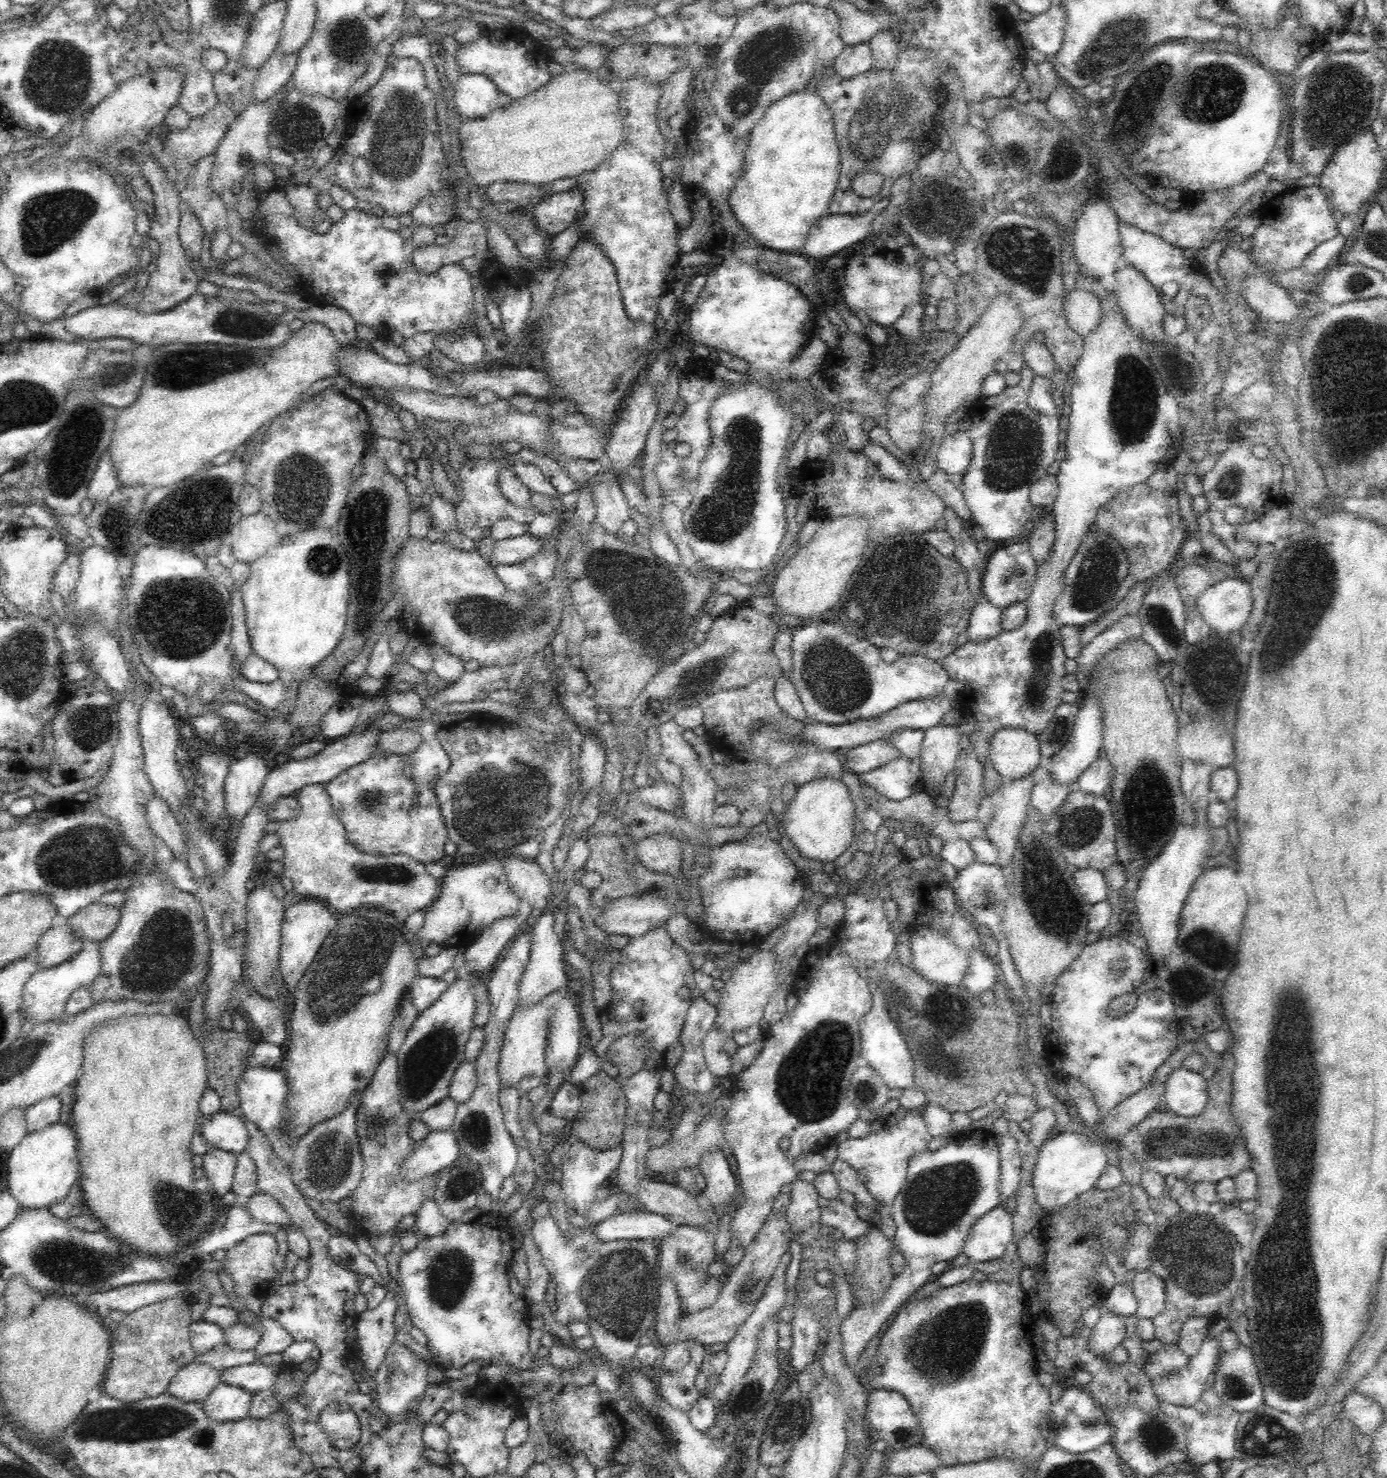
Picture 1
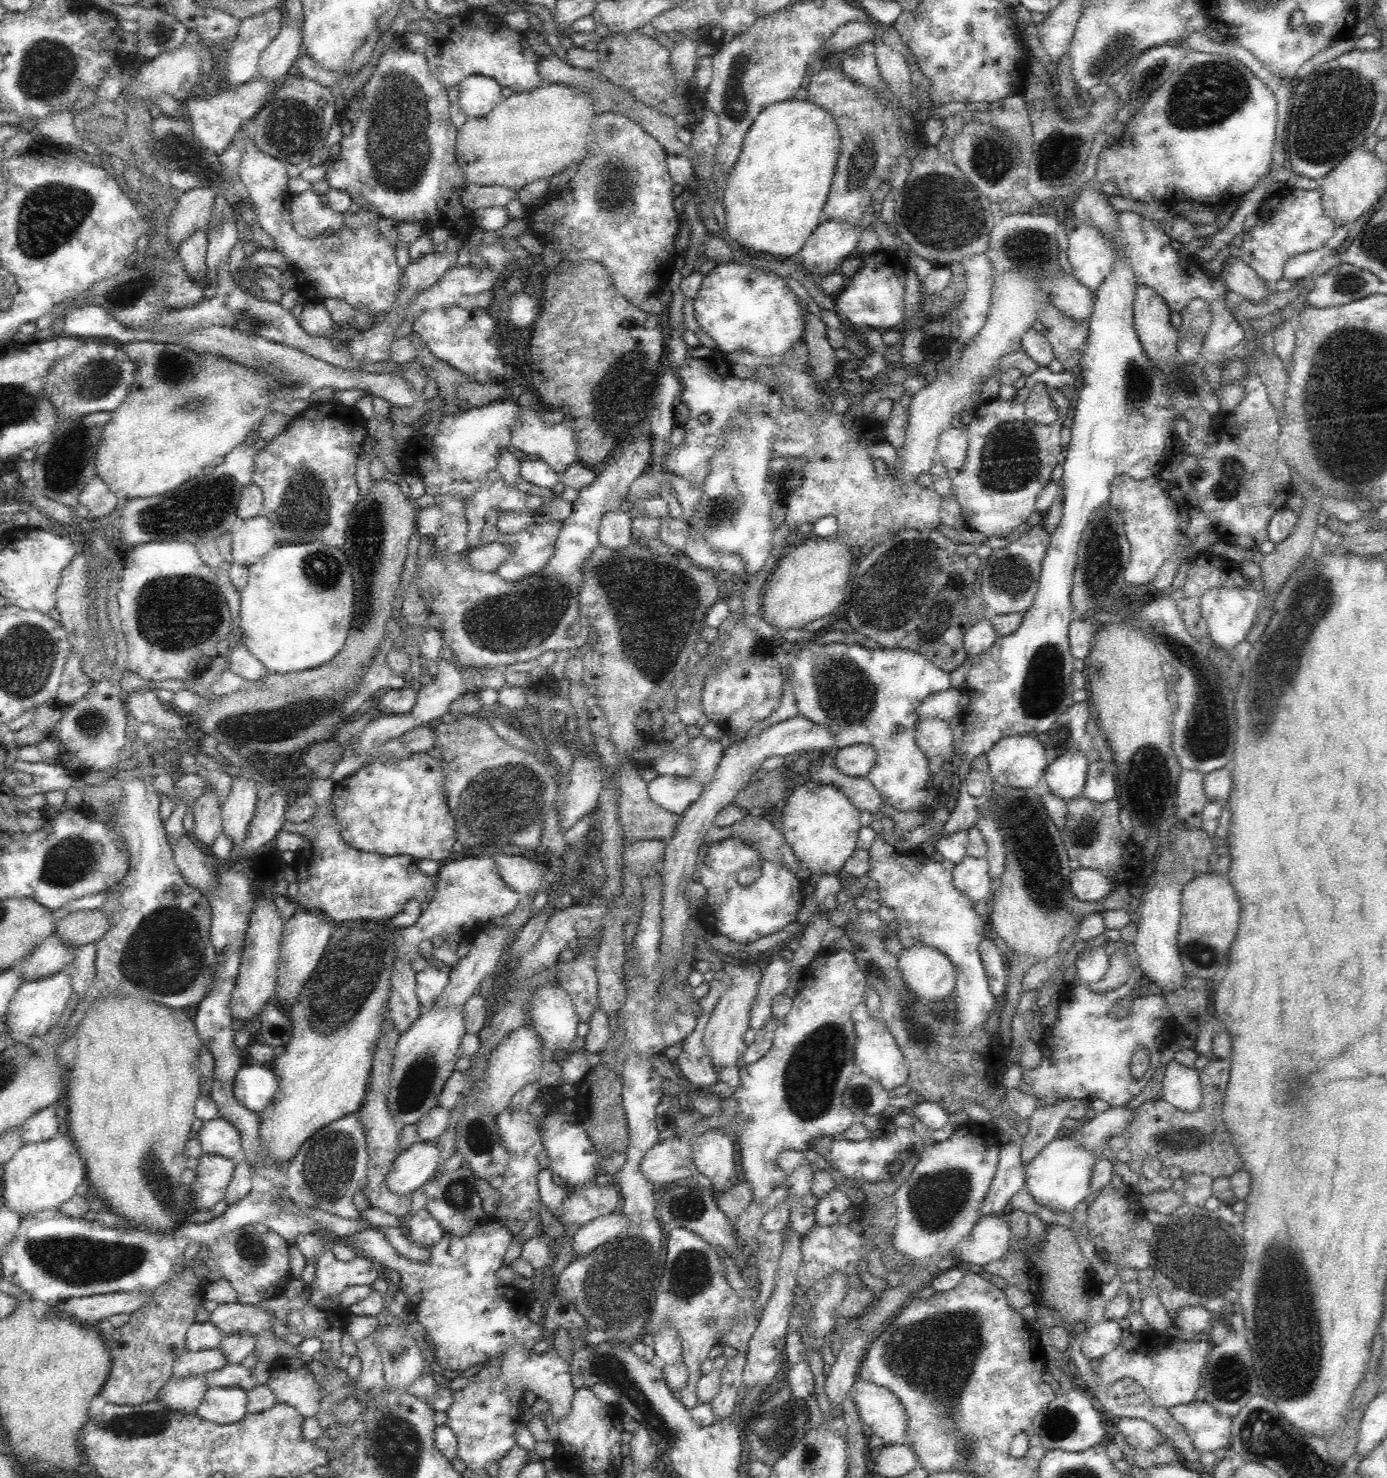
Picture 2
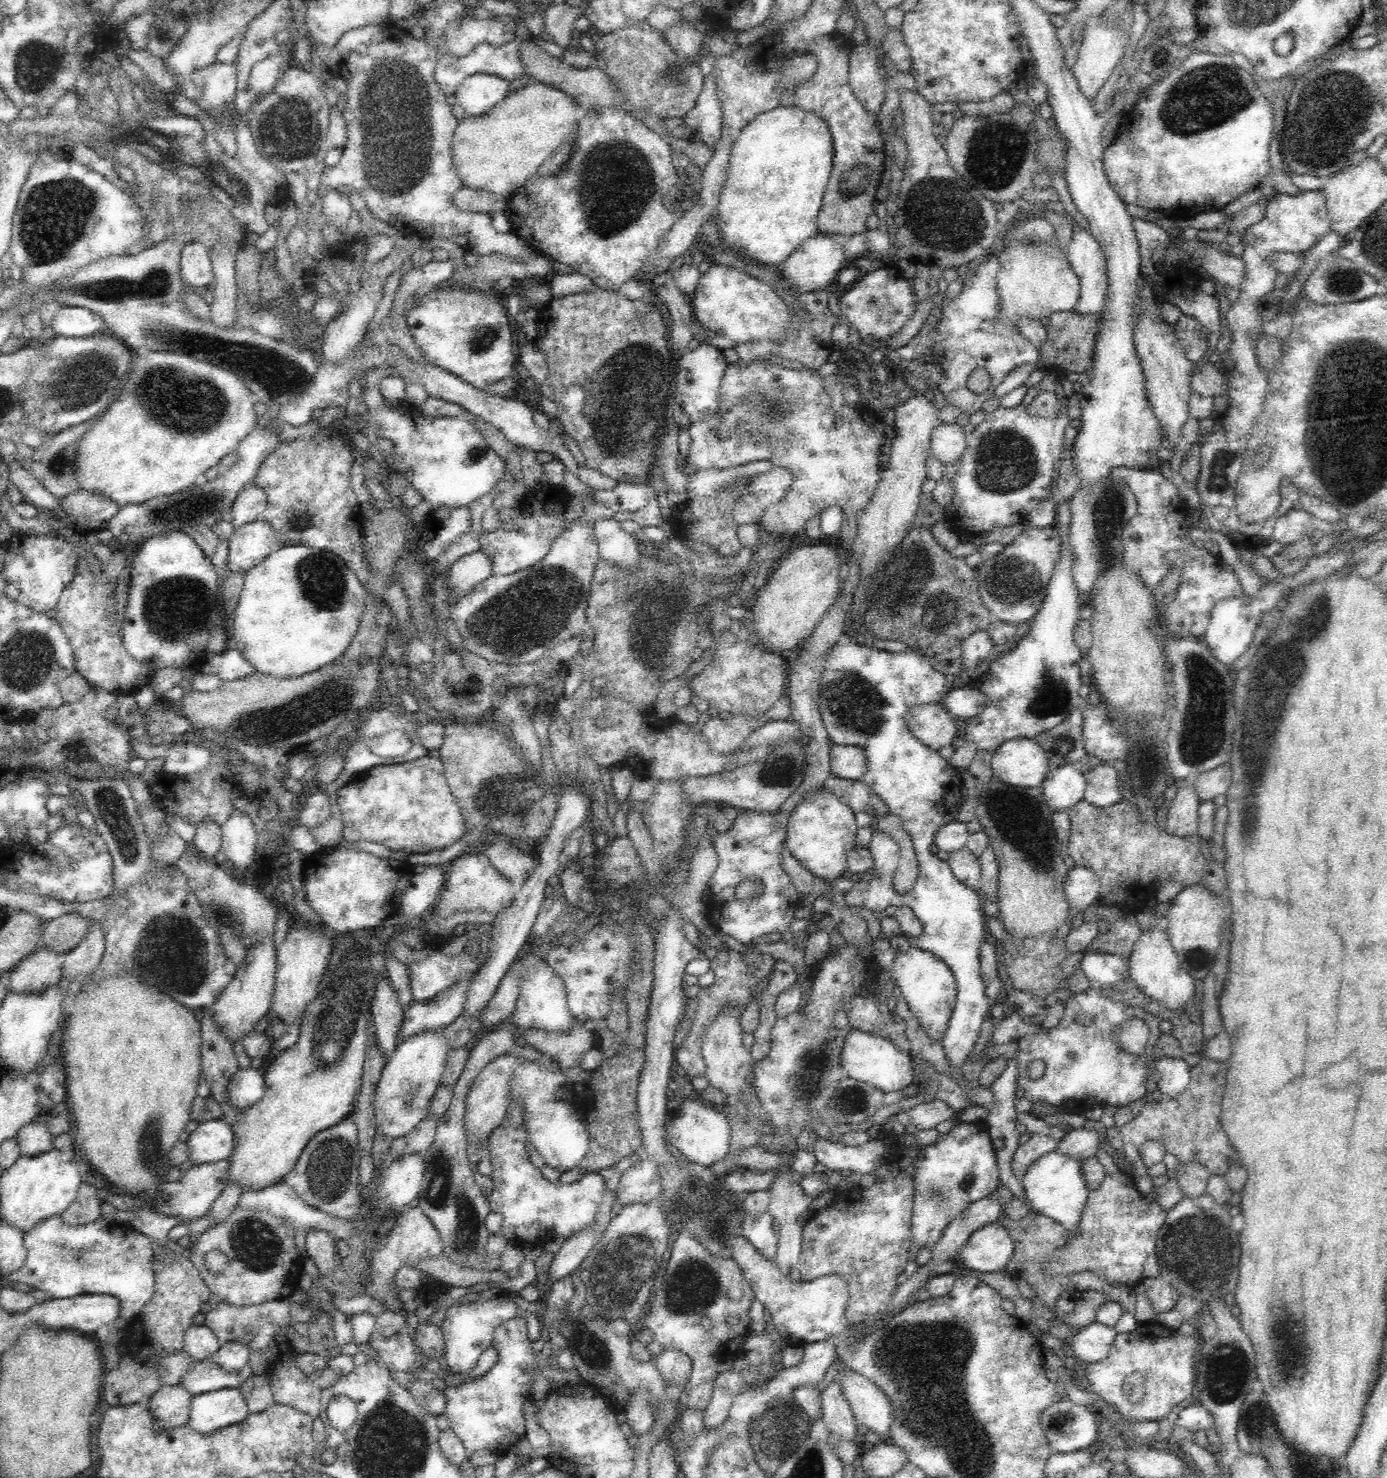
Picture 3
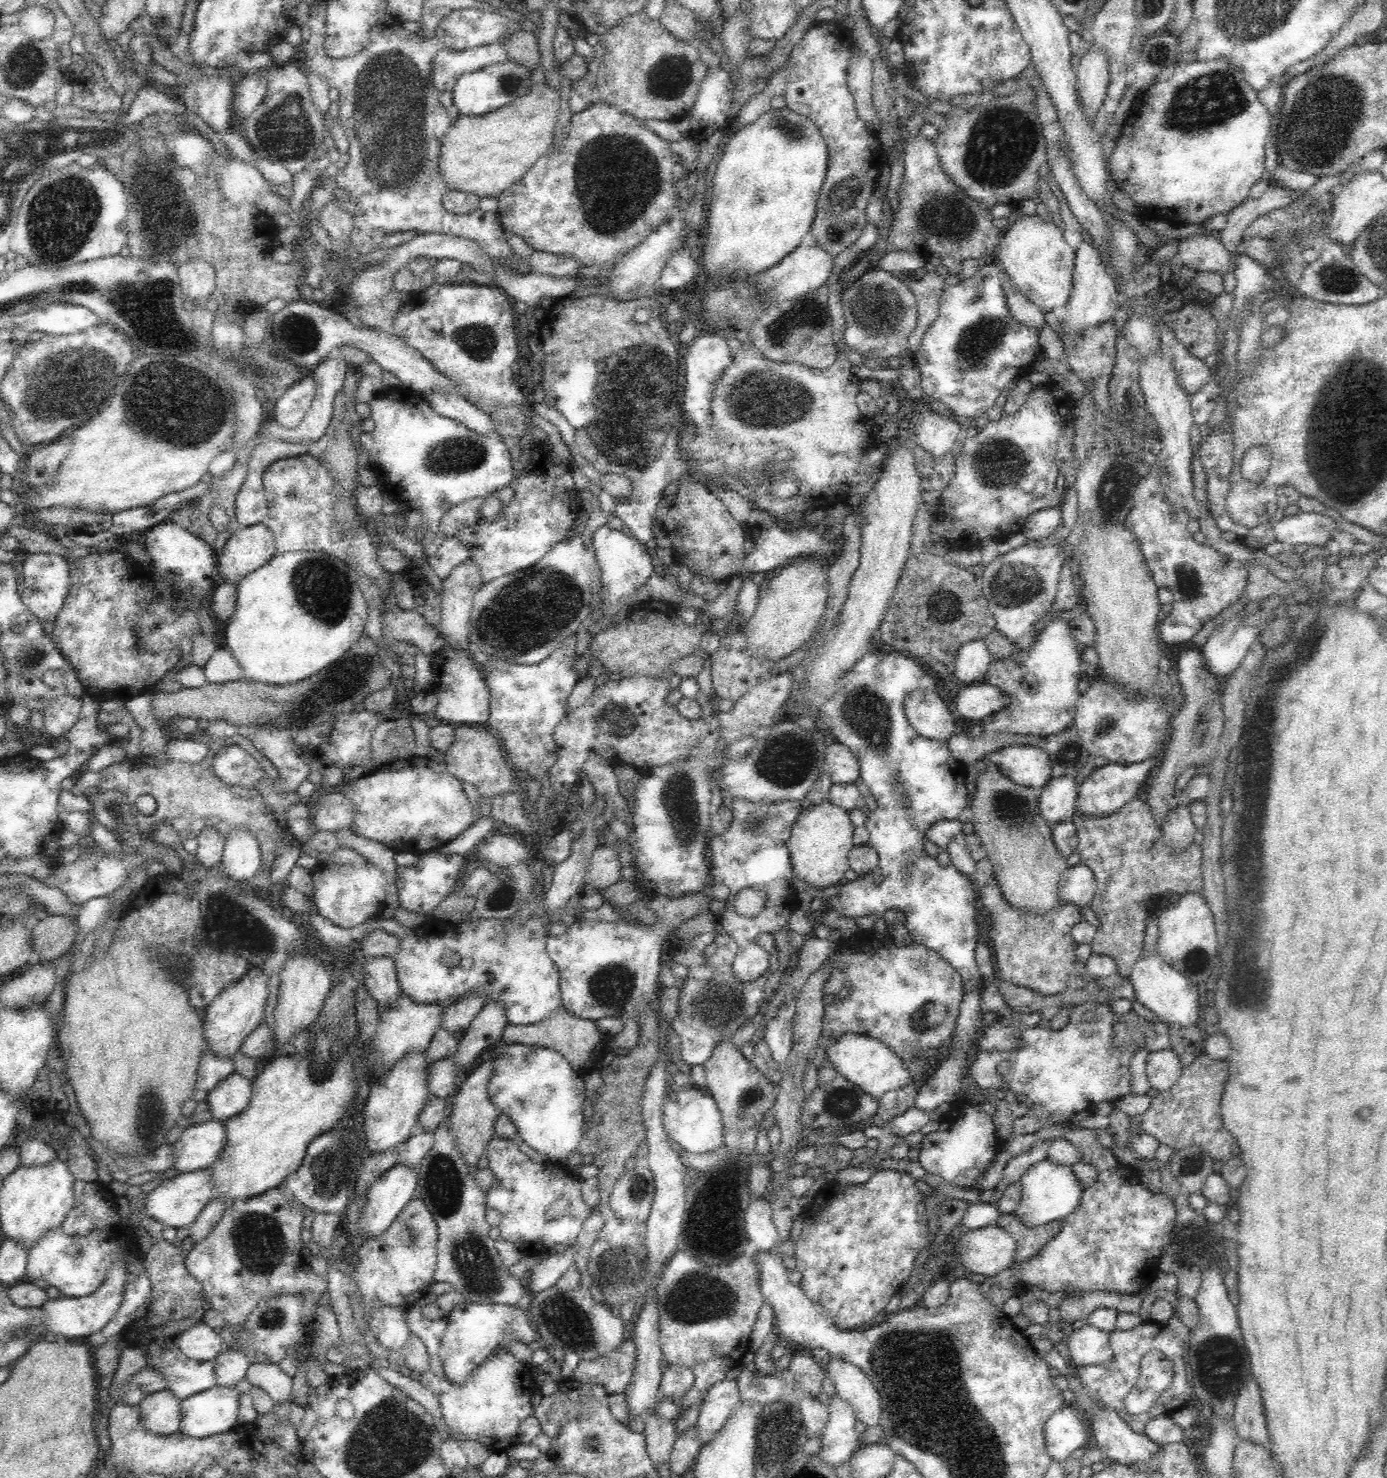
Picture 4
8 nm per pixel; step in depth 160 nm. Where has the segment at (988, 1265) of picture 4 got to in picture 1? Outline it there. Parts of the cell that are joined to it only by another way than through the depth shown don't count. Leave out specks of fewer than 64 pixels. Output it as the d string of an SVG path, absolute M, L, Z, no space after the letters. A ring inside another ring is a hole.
M1001 1204L978 1218L974 1226L970 1227L962 1252L973 1264L996 1260L1002 1258L1012 1236L1012 1216Z

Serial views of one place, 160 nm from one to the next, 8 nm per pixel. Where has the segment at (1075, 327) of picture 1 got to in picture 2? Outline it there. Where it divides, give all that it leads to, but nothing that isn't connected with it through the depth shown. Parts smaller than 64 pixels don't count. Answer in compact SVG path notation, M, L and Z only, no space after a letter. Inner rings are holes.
M1014 268L995 276L992 286L992 300L984 326L979 333L962 350L958 366L950 373L938 372L938 376L913 394L908 410L908 424L904 444L897 451L898 463L891 470L900 483L911 483L917 480L922 472L929 472L937 462L938 438L944 430L951 427L950 421L971 403L977 402L979 393L976 386L990 374L998 358L1015 352L1021 346L1022 335L1032 327L1037 319L1037 308L1040 303L1050 301L1056 309L1074 320L1088 320L1092 314L1094 294L1070 272L1060 270L1052 274L1050 280L1037 280L1020 268Z

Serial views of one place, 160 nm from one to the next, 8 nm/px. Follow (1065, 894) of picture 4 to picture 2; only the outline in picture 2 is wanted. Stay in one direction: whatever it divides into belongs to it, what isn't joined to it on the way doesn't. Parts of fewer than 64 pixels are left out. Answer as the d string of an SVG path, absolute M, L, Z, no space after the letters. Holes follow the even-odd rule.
M1082 867L1073 870L1070 883L1070 889L1076 898L1091 903L1106 899L1115 887L1099 870Z

